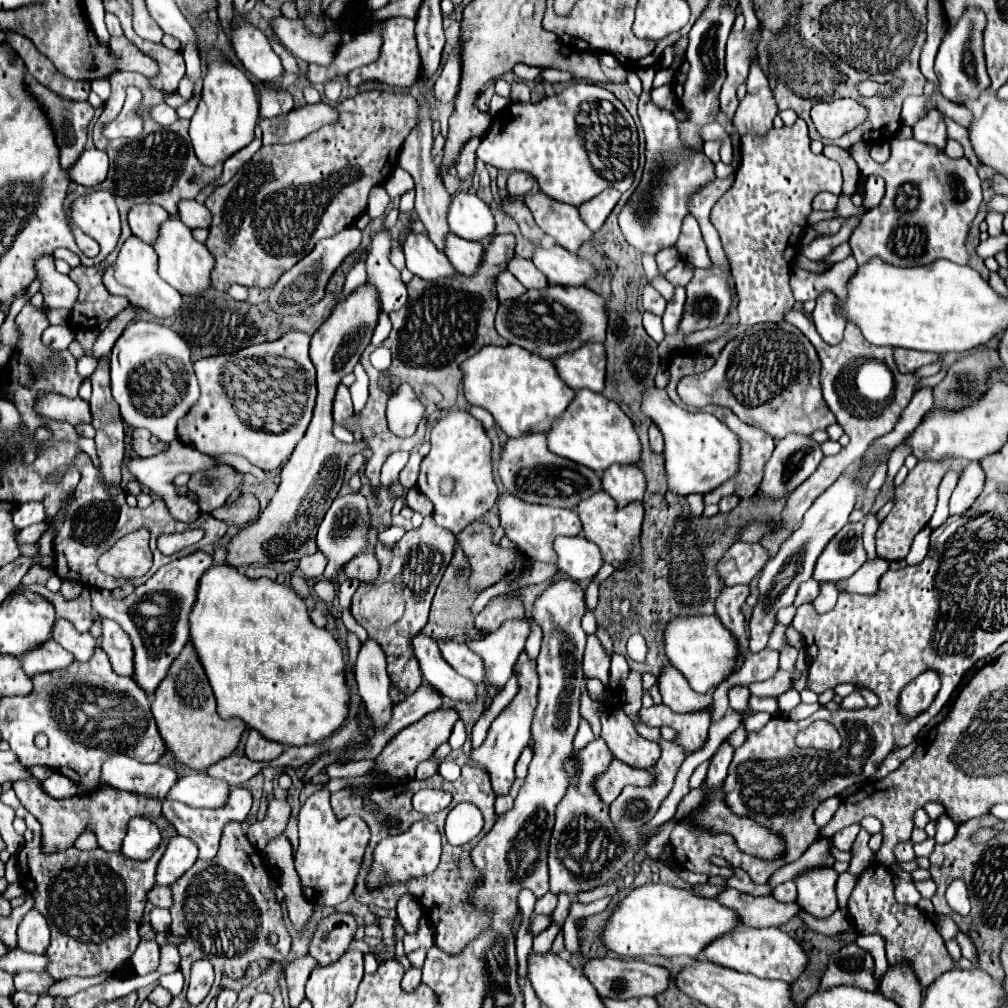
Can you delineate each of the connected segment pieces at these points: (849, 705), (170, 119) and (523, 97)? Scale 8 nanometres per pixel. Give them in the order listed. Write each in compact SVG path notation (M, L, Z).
M850 693L848 697L842 699L840 707L842 707L842 709L862 709L862 707L866 707L866 701L862 699L860 693Z
M160 103L160 105L150 107L150 109L148 109L148 115L150 115L152 121L156 121L158 125L172 125L172 123L178 119L176 111L174 111L172 107L168 107L166 103Z
M514 81L510 85L512 85L512 95L510 95L512 101L530 101L530 89L524 81Z

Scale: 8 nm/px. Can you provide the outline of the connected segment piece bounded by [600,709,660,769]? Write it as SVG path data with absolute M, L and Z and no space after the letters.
M612 709L602 715L600 737L606 741L612 755L630 767L650 769L660 757L660 747L642 739L622 709Z

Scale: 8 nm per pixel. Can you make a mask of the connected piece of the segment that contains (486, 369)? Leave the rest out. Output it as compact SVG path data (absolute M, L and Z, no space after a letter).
M516 345L482 347L474 357L460 365L460 371L466 401L490 411L496 425L508 437L548 431L552 421L564 413L574 397L574 391L560 381L550 359L536 357Z

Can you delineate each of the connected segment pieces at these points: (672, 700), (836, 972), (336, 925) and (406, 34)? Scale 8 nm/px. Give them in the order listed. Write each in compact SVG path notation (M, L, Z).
M672 663L660 667L658 689L662 695L662 703L676 713L696 711L696 709L712 709L712 693L696 693L682 677L680 671L674 669Z
M850 943L830 957L828 969L820 979L820 989L830 989L836 985L854 985L866 991L876 991L872 971L872 955L860 949L856 943Z
M332 913L322 917L308 943L308 953L320 965L330 965L348 951L356 929L356 919L350 913Z
M408 17L386 19L382 37L384 37L384 43L382 43L382 51L380 51L378 61L370 63L368 67L360 67L360 69L354 69L352 73L348 73L350 85L360 85L362 81L376 79L376 81L384 81L384 83L398 85L398 87L408 87L418 79L420 57L418 57L416 39L414 39L414 19L408 19Z

